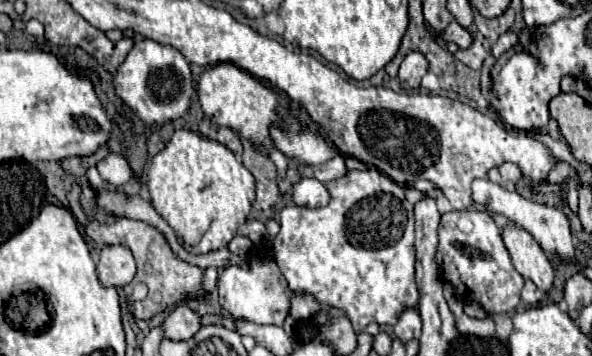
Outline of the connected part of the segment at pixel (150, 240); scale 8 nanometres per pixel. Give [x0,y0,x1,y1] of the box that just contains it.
[80,187,206,319]

